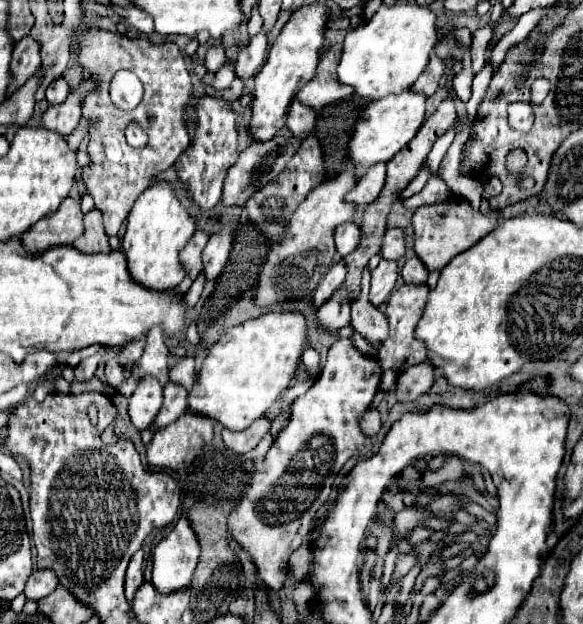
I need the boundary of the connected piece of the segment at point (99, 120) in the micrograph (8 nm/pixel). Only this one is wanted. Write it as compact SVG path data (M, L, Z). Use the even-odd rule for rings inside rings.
M91 26L81 28L75 34L75 44L77 62L83 68L83 78L97 82L93 94L85 96L83 100L83 116L95 126L89 130L87 142L91 164L87 170L81 170L81 180L85 182L87 194L93 196L95 208L103 214L107 236L115 236L123 220L127 218L137 194L141 194L149 186L153 176L173 166L191 142L183 118L183 110L193 98L191 76L185 68L185 60L177 44L171 42L157 46L145 36L127 38ZM117 70L135 72L145 86L143 102L135 112L119 112L119 108L115 108L115 104L109 98L109 80ZM125 116L131 122L139 122L143 130L149 134L149 142L145 148L131 148L125 142Z

